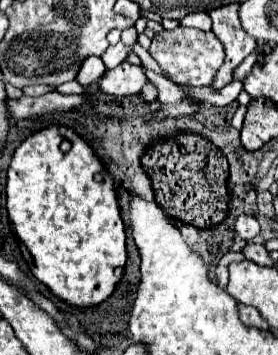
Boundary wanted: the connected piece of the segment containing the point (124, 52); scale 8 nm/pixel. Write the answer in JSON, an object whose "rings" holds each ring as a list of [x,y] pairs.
{"rings":[[[120,41],[120,43],[110,45],[110,47],[106,49],[106,53],[102,55],[102,61],[106,63],[108,69],[112,69],[112,67],[118,67],[120,63],[124,63],[128,55],[130,55],[130,47]]]}

